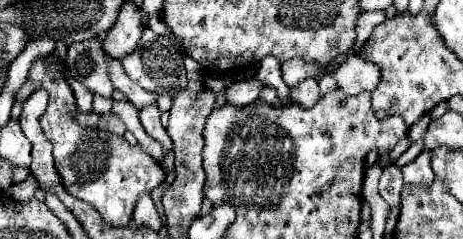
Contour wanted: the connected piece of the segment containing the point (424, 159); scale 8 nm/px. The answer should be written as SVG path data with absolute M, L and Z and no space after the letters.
M422 151L412 163L402 167L404 183L414 183L414 185L430 185L434 179L434 171L430 167L430 153Z

